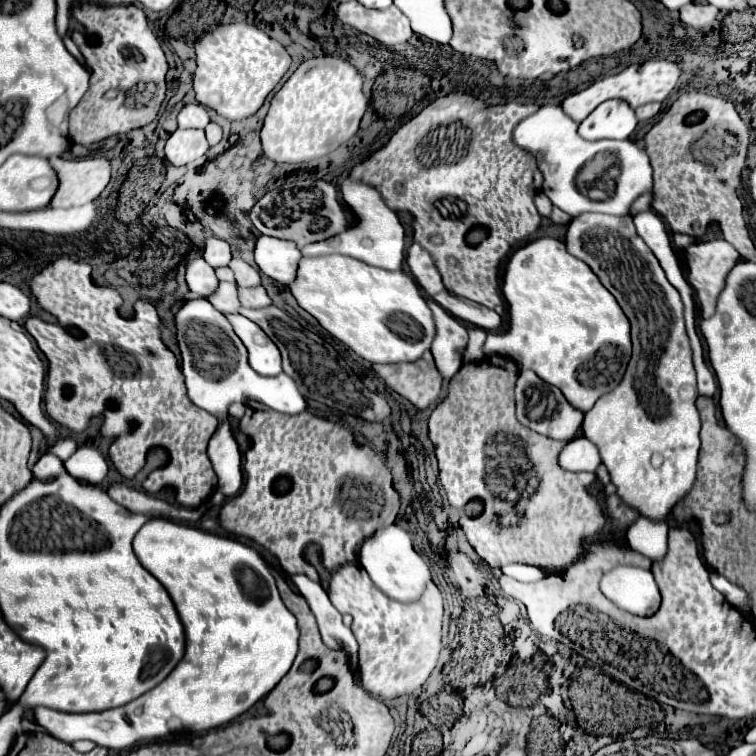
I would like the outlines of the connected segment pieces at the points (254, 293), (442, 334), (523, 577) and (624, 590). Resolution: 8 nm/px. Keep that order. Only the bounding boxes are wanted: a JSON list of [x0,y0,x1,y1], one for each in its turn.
[[238,286,272,308],[432,304,468,380],[502,564,546,582],[600,566,660,616]]

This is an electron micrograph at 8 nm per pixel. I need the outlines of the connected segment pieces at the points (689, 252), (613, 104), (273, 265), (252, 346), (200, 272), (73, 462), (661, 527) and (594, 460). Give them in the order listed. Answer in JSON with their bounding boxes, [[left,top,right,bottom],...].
[[684,238,740,318],[578,100,636,140],[254,236,302,286],[224,314,282,376],[186,258,218,296],[66,446,108,484],[626,516,668,560],[558,436,600,472]]

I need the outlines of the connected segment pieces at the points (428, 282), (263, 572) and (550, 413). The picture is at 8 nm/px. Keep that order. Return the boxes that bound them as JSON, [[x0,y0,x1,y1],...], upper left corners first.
[[406,242,444,296],[36,518,300,750],[516,370,584,442]]

